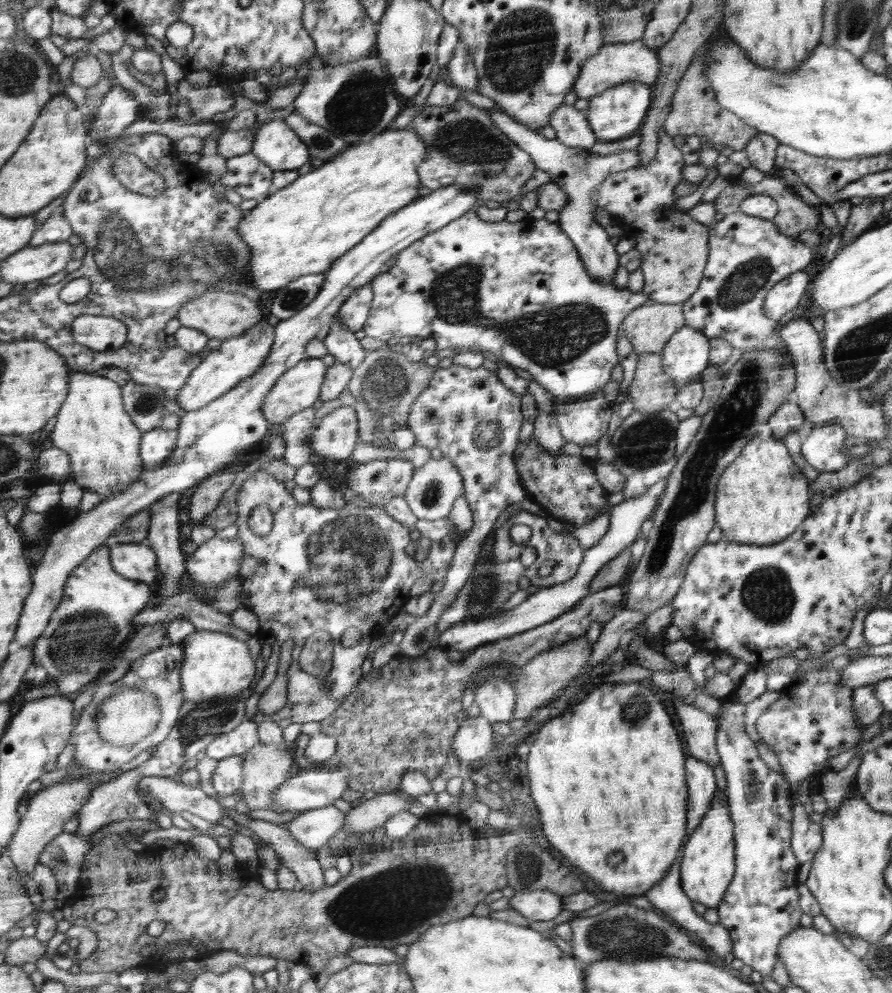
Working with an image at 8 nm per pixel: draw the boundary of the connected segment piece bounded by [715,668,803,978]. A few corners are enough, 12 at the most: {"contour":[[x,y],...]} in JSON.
{"contour":[[753,668],[720,699],[716,753],[735,877],[716,912],[732,953],[772,976],[796,931],[783,774],[744,732]]}

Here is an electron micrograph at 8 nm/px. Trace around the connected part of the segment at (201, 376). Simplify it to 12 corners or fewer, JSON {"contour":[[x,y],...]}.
{"contour":[[262,318],[223,341],[176,402],[195,412],[264,366],[275,328]]}

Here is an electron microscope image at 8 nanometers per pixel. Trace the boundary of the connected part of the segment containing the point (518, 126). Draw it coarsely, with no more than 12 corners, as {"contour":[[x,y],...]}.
{"contour":[[504,112],[500,132],[568,196],[560,228],[588,275],[614,280],[619,254],[594,194],[638,166],[638,150],[596,155],[546,139]]}

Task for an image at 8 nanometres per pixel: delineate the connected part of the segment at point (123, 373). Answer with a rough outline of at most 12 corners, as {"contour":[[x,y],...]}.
{"contour":[[118,366],[100,374],[123,386],[125,408],[144,434],[168,414],[168,391],[139,384]]}

